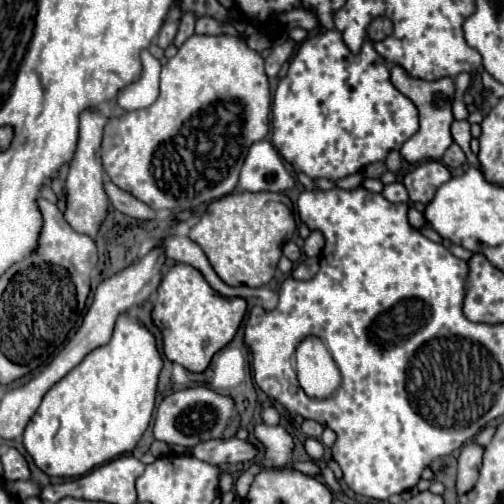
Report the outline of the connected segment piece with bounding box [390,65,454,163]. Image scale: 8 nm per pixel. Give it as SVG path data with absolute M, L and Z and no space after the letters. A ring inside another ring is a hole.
M394 65L390 69L392 73L392 83L394 87L404 93L408 99L414 101L414 105L420 111L420 129L414 133L400 149L402 157L410 163L418 163L424 159L442 159L444 151L452 145L452 135L450 135L450 125L454 121L452 115L452 101L454 101L454 79L444 77L440 81L420 81L408 73L404 73L402 65Z

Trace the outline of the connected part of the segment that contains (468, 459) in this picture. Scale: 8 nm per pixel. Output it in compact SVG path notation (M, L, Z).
M470 441L464 445L460 457L458 457L458 495L470 491L480 475L480 461L484 455L484 445L478 445L476 441Z

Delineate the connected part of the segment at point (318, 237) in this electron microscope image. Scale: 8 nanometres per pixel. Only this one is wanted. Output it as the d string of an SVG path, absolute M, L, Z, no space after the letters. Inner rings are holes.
M312 231L302 249L304 249L306 257L318 257L320 251L322 251L322 247L324 247L324 237L322 237L322 233L320 233L320 231Z

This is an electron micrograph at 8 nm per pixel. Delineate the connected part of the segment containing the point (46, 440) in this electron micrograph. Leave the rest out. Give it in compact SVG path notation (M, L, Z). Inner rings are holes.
M120 313L110 343L90 351L78 367L74 367L44 395L38 411L24 431L26 451L36 459L36 465L52 477L80 477L122 453L130 453L150 423L160 371L162 357L156 337L138 319L132 319L128 313Z

